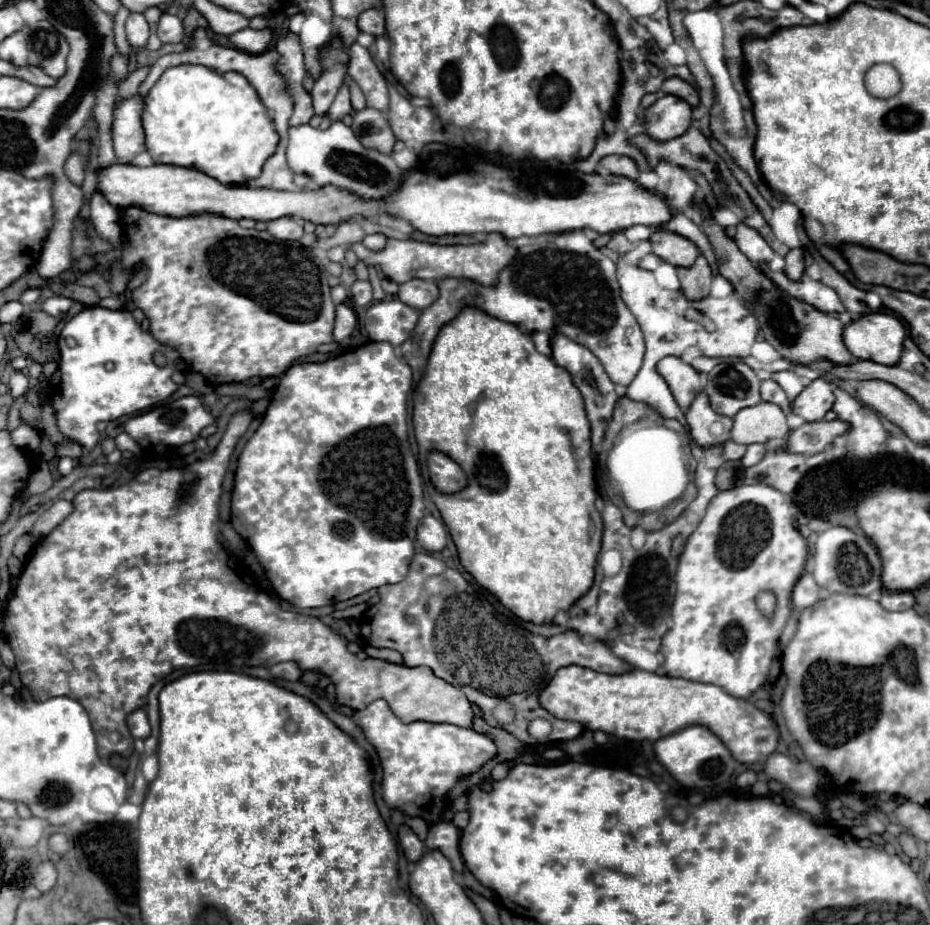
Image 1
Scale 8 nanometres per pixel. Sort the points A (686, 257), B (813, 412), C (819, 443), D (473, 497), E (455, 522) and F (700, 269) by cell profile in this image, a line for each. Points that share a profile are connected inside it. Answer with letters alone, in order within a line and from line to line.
A
B
C
D E
F

